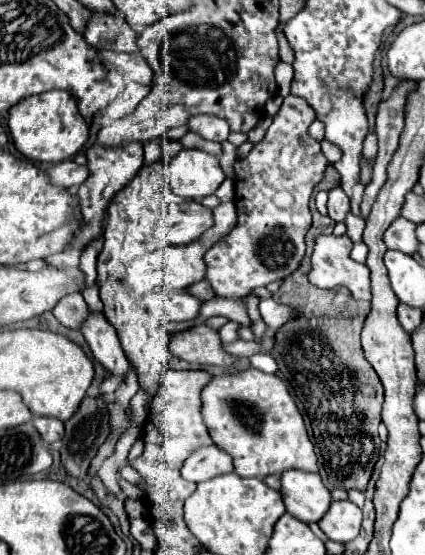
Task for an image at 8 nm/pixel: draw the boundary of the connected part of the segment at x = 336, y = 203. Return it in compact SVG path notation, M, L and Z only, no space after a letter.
M340 187L330 189L328 191L328 213L330 213L332 221L344 221L348 209L350 209L350 201L348 201L346 193Z

